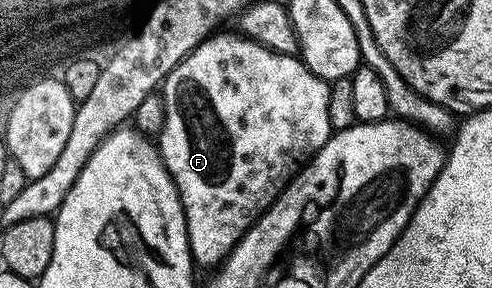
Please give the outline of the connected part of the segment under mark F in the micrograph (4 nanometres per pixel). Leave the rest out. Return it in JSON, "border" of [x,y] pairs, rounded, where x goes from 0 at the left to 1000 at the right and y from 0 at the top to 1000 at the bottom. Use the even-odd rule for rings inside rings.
{"border":[[[433,115],[411,139],[392,177],[384,181],[360,233],[348,240],[331,278],[323,330],[335,375],[335,431],[325,441],[327,497],[323,493],[323,535],[335,563],[343,611],[368,677],[368,708],[376,729],[376,778],[384,813],[384,861],[392,882],[392,910],[404,931],[439,931],[465,896],[470,875],[482,858],[482,844],[496,823],[500,802],[522,767],[522,750],[539,722],[553,712],[557,691],[571,674],[581,635],[596,618],[600,597],[614,573],[628,563],[648,517],[667,490],[673,465],[669,434],[669,306],[663,278],[650,274],[622,219],[612,215],[604,191],[571,191],[565,177],[551,174],[514,135],[500,135],[488,118],[445,122]]]}

